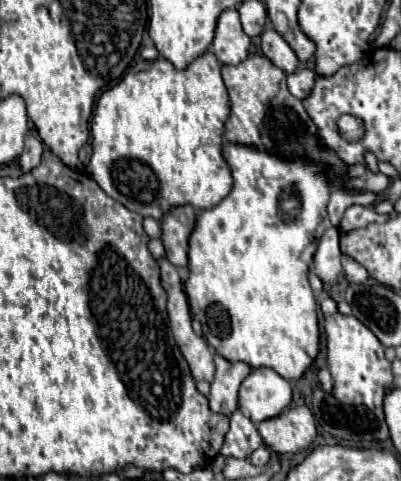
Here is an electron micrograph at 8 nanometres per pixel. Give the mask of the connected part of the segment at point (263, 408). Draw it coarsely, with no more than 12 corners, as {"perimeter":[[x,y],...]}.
{"perimeter":[[254,368],[240,384],[240,412],[252,422],[278,416],[290,382]]}

